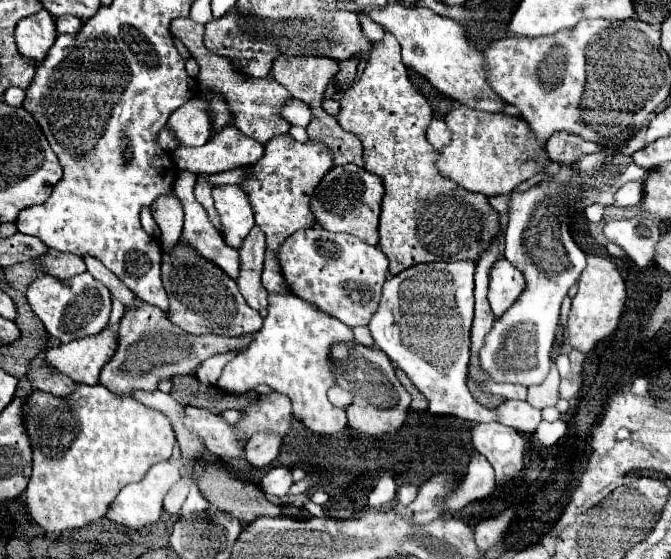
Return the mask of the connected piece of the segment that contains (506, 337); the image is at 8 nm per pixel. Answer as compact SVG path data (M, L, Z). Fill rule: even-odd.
M607 149L599 151L597 155L589 155L577 161L575 167L561 167L551 181L543 181L537 187L527 189L525 193L513 191L511 201L509 201L509 223L505 229L505 259L513 263L523 275L525 275L525 291L521 297L507 309L505 315L495 319L491 331L485 337L485 343L479 351L479 361L483 371L495 379L497 383L519 383L525 387L531 385L541 385L551 369L551 349L555 343L555 329L559 325L559 309L563 299L567 297L567 291L571 285L577 283L579 275L585 269L585 253L577 247L573 241L569 227L567 227L567 217L571 211L583 211L589 203L601 203L609 207L613 203L613 193L629 183L629 181L639 181L643 183L647 179L647 169L641 169L633 163L631 155L623 151L615 151L613 155L607 153Z

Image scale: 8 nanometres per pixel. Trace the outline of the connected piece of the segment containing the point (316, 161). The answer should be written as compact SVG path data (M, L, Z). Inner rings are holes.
M291 135L275 137L265 145L265 155L251 167L251 175L241 183L241 187L249 193L251 207L255 213L255 223L267 235L267 253L265 253L265 269L263 269L263 287L267 291L287 293L287 285L283 281L281 269L273 251L295 231L313 225L313 213L309 209L309 197L323 175L333 167L329 151L315 141L295 143Z

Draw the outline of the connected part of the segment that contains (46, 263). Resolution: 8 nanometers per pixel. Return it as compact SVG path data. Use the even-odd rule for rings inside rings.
M47 249L43 255L37 257L37 261L39 261L39 267L41 267L43 273L53 275L55 279L61 279L61 281L87 271L81 257L61 253L61 251L55 251L55 249Z

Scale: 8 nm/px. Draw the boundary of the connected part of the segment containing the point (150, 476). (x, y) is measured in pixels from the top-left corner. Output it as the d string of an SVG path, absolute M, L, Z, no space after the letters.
M161 461L157 465L153 465L147 475L143 477L143 481L139 483L131 483L127 487L123 487L123 491L115 497L115 501L109 505L107 511L107 519L125 525L129 529L143 529L149 525L155 525L163 513L163 497L165 493L171 489L171 485L175 485L179 481L179 465L169 461Z

